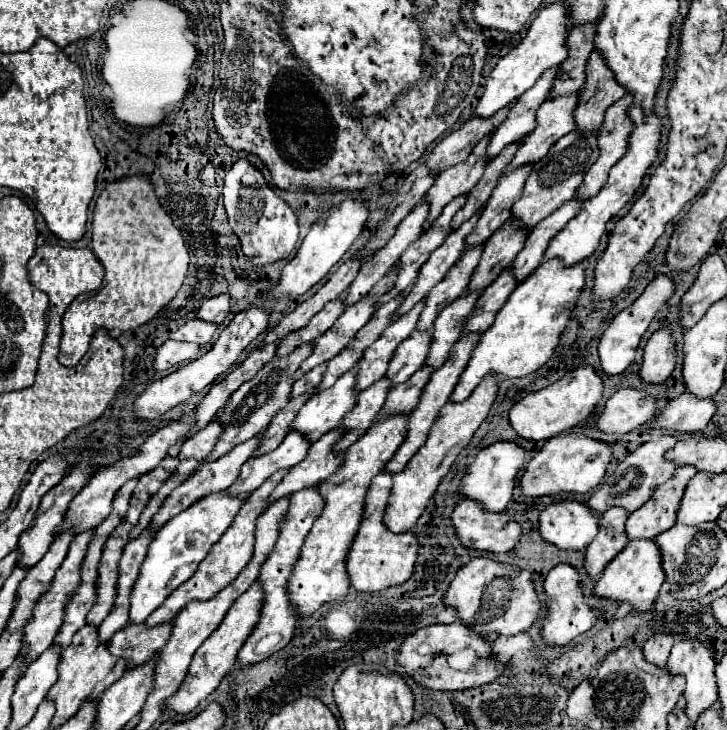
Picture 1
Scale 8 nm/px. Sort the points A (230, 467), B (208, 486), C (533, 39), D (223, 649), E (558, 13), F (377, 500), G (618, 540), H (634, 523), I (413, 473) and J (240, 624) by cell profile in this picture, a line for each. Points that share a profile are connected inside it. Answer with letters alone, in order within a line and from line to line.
A B
C E
D J
F
G
H
I

